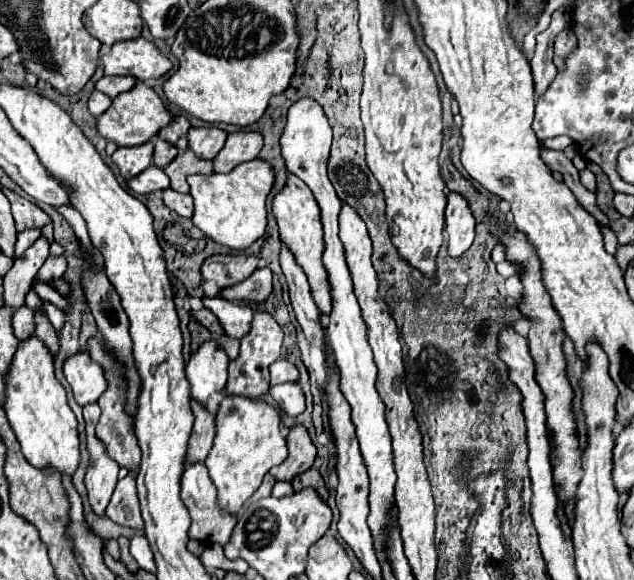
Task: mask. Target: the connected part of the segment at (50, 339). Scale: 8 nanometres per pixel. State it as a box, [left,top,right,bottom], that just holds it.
[33,308,59,356]

